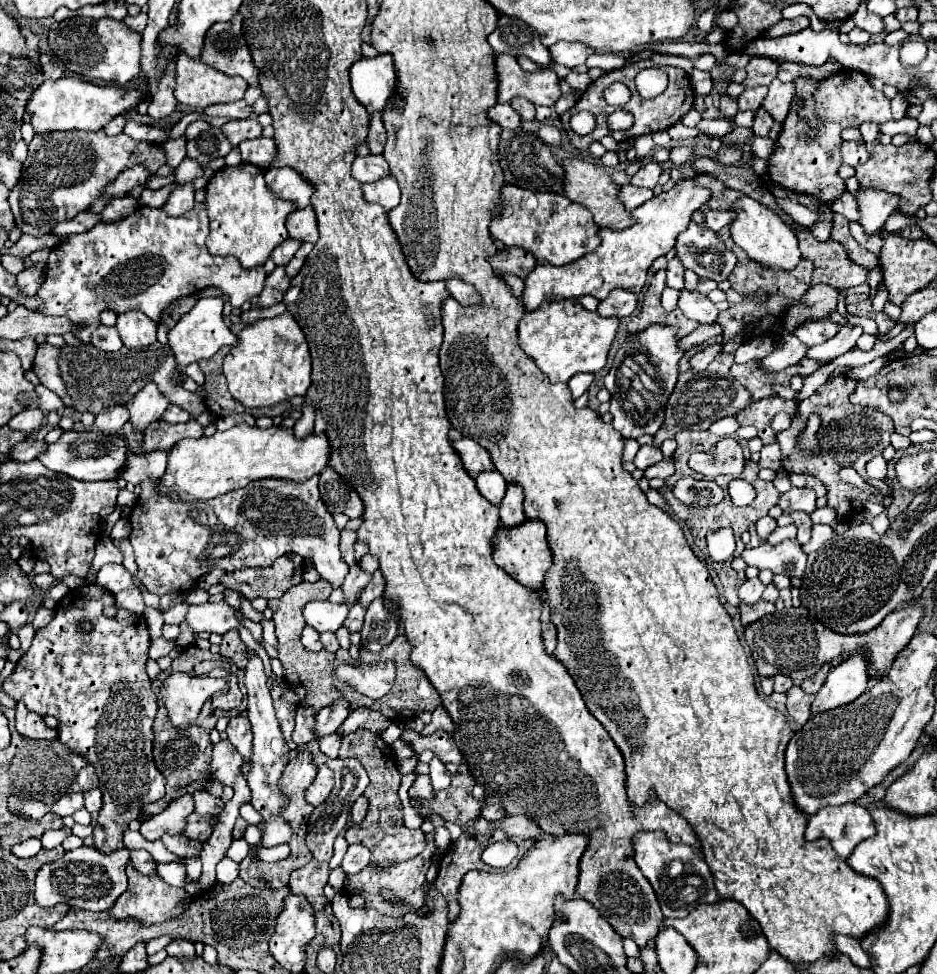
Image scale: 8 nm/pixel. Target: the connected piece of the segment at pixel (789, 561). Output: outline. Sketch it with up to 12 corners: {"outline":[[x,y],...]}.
{"outline":[[796,538],[748,548],[748,566],[802,578],[806,556]]}

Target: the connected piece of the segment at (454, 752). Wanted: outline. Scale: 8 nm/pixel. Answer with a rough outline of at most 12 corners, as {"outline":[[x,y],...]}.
{"outline":[[404,730],[416,752],[432,750],[442,762],[466,762],[452,736],[436,730],[420,736]]}

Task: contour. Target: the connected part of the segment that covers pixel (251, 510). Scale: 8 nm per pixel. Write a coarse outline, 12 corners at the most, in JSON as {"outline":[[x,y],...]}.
{"outline":[[144,480],[138,578],[184,594],[214,568],[310,558],[332,588],[340,530],[302,484],[256,480],[190,504]]}

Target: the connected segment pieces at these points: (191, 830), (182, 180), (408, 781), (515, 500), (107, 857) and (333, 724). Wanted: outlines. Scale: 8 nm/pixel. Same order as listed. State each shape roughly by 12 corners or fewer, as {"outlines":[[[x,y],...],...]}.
{"outlines":[[[188,824],[186,837],[204,842],[210,824]],[[186,158],[180,172],[174,172],[176,184],[186,184],[200,178],[200,164]],[[416,772],[404,774],[400,784],[400,800],[404,810],[410,810],[408,790],[418,778]],[[508,484],[500,502],[504,526],[518,526],[526,520],[522,488]],[[80,846],[36,876],[40,906],[104,912],[126,892],[128,850]],[[338,698],[316,716],[316,734],[334,734],[350,714],[350,702]]]}

